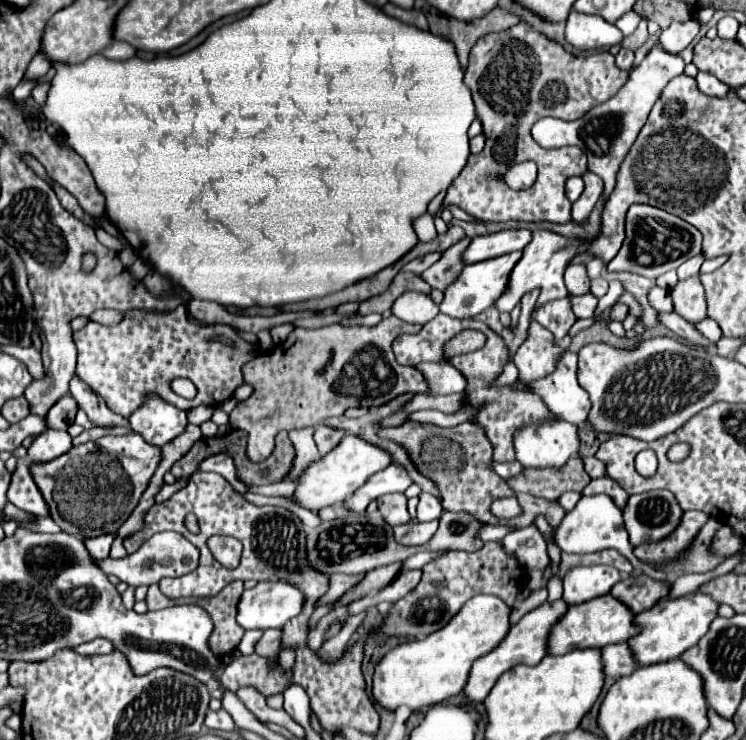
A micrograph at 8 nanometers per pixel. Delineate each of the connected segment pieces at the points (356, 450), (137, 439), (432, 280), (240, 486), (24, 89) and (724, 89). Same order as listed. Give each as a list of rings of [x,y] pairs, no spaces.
[[[344,436],[334,450],[330,450],[326,456],[314,460],[298,474],[296,490],[288,500],[306,510],[320,510],[324,506],[338,504],[338,502],[346,500],[346,496],[352,496],[352,492],[356,488],[360,488],[372,474],[380,472],[388,464],[390,464],[390,456],[384,450],[380,450],[356,436]]]
[[[140,434],[106,436],[106,438],[100,438],[98,442],[76,446],[70,452],[62,454],[58,460],[52,460],[50,464],[31,464],[30,472],[44,500],[50,504],[52,520],[64,532],[70,532],[78,538],[88,538],[88,536],[118,532],[122,520],[126,520],[126,516],[130,516],[130,512],[136,508],[160,460],[162,460],[162,450],[158,446],[148,444]]]
[[[466,236],[464,240],[460,240],[458,244],[454,244],[452,248],[448,248],[446,252],[442,252],[440,260],[434,262],[428,270],[424,270],[420,276],[422,280],[426,280],[432,288],[438,288],[438,290],[444,290],[446,284],[450,284],[450,280],[456,280],[460,268],[464,266],[458,256],[462,256],[462,248],[470,244],[470,238]]]
[[[214,454],[214,456],[206,458],[206,460],[202,462],[202,468],[200,468],[200,470],[216,472],[216,474],[224,476],[224,478],[226,478],[226,480],[228,480],[228,482],[230,482],[238,492],[242,492],[242,494],[248,490],[248,486],[236,478],[234,462],[232,462],[232,458],[226,456],[226,454]]]
[[[32,80],[32,82],[22,82],[22,84],[18,84],[16,88],[14,88],[14,92],[12,92],[12,96],[14,96],[14,100],[16,102],[22,102],[22,100],[26,100],[30,94],[32,94],[32,88],[34,88],[34,84],[36,84],[36,80]]]
[[[699,72],[696,76],[696,81],[699,90],[711,97],[724,98],[730,90],[728,85],[705,72]]]

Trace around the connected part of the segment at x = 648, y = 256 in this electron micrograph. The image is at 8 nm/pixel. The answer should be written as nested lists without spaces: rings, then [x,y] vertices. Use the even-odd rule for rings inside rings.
[[[632,204],[626,214],[626,240],[608,268],[610,272],[632,272],[646,278],[658,278],[700,254],[700,248],[702,234],[692,224],[648,204]]]

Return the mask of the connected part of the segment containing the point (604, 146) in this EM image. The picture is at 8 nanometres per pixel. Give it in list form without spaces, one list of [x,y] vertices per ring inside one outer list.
[[[658,44],[646,54],[646,58],[630,72],[628,82],[620,88],[620,92],[608,102],[592,108],[578,120],[560,120],[560,118],[540,118],[532,126],[532,136],[542,148],[560,148],[560,146],[578,146],[588,156],[588,170],[598,174],[604,180],[604,200],[610,198],[610,192],[616,184],[616,174],[630,146],[634,144],[640,128],[644,126],[654,100],[660,90],[666,86],[666,80],[684,72],[684,60],[662,50]]]

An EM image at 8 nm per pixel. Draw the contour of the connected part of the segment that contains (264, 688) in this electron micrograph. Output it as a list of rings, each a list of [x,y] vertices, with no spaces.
[[[250,654],[250,656],[238,656],[226,666],[226,670],[222,672],[222,684],[232,692],[236,692],[240,686],[252,684],[264,696],[270,696],[276,692],[284,692],[290,682],[284,676],[284,670],[278,668],[270,672],[266,658]]]

